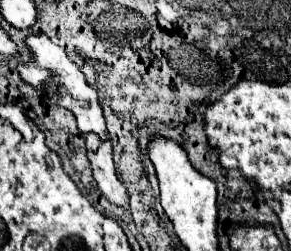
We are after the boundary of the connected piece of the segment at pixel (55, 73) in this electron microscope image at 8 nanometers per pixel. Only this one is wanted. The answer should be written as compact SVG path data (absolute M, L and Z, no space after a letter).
M28 34L24 38L24 42L26 42L28 50L32 52L32 62L18 66L20 78L26 84L34 86L38 90L38 94L48 104L60 104L62 108L70 110L76 116L76 122L78 122L78 128L80 128L82 134L96 132L96 134L100 134L100 138L108 138L108 134L106 134L106 122L104 122L102 106L98 104L96 90L92 90L86 84L82 70L66 56L66 52L60 46L52 44L46 34Z

